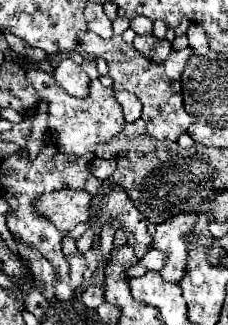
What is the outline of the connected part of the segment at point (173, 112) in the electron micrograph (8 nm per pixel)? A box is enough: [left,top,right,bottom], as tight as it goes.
[80,30,194,142]

